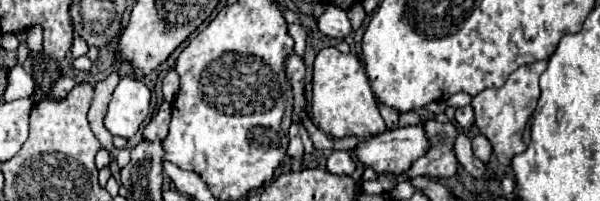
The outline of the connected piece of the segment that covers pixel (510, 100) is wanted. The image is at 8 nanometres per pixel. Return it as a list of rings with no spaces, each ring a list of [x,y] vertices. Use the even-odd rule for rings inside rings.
[[[548,60],[520,66],[510,74],[510,78],[504,82],[502,88],[486,88],[472,100],[472,108],[476,114],[476,128],[492,142],[494,154],[504,166],[510,166],[512,158],[526,150],[522,132],[530,120],[530,114],[536,110],[536,104],[540,98],[538,78],[546,70],[546,64]]]

